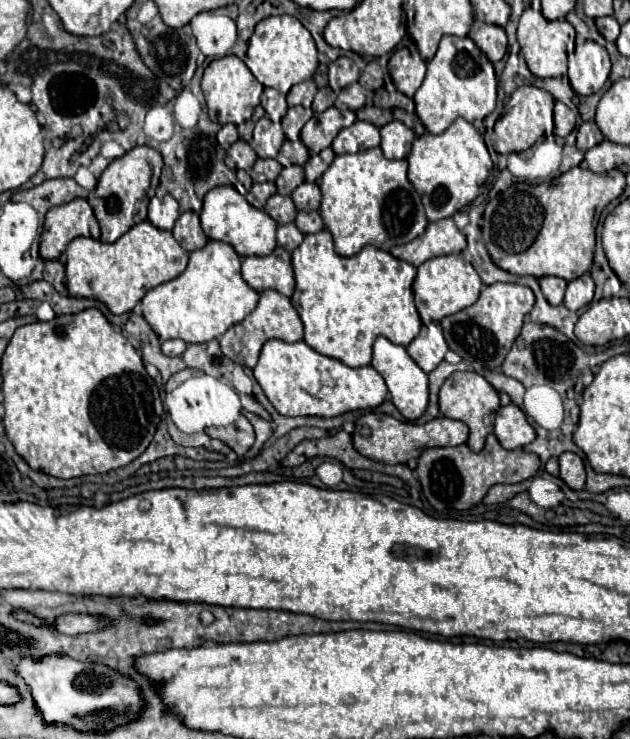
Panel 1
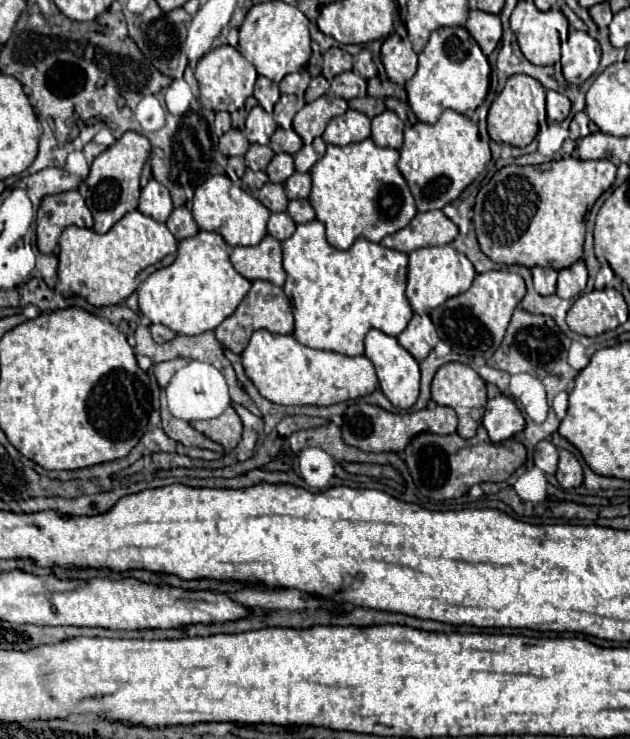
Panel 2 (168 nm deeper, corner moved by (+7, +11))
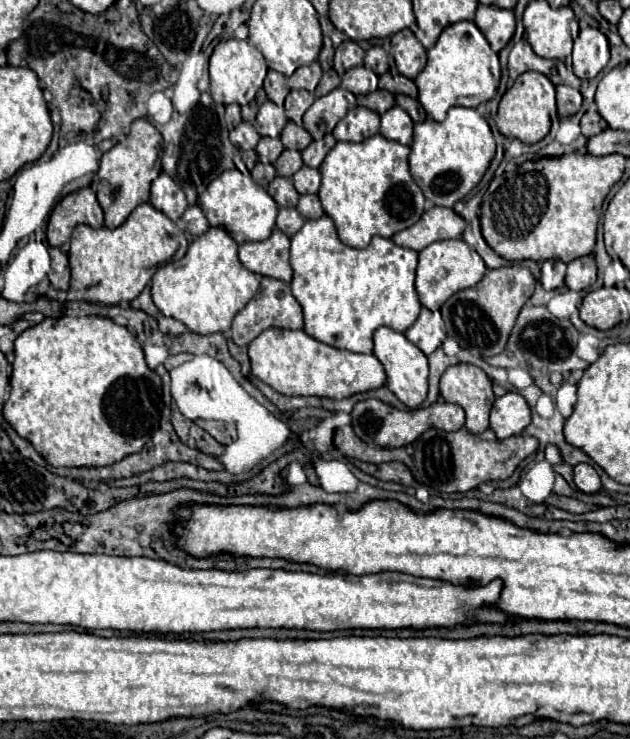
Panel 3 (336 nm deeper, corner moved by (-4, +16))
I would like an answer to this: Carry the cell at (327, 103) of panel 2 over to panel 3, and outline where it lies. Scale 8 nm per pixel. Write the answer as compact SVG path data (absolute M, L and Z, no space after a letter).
M335 88L327 96L321 96L313 102L303 116L303 126L313 140L321 140L327 132L333 132L335 124L355 106L355 96L349 90Z

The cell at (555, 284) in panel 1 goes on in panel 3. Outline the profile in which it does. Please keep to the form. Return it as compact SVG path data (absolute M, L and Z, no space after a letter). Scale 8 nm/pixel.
M545 260L541 264L541 284L545 290L557 290L565 284L567 266L561 260Z

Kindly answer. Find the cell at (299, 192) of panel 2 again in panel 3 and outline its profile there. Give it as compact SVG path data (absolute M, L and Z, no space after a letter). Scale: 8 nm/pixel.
M303 166L293 176L293 184L295 184L295 188L297 188L299 194L317 194L319 182L321 182L319 170L317 168L309 168L309 166Z

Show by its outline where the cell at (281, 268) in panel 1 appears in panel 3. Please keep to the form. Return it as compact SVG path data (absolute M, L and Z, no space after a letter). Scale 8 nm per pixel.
M273 230L263 242L247 242L239 246L241 264L261 276L271 276L283 282L291 282L293 270L289 264L289 236Z

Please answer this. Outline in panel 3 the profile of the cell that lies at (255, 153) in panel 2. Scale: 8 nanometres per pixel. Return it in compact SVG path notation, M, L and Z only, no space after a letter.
M261 138L255 152L259 156L259 162L263 164L275 164L275 160L281 156L281 152L285 150L283 142L279 138Z

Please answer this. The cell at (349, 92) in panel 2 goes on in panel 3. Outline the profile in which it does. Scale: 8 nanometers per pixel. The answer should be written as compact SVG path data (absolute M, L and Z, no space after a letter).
M357 66L347 70L343 74L343 82L341 82L341 88L353 92L355 96L359 94L367 94L374 92L378 89L378 75L372 70L365 68L364 66Z

